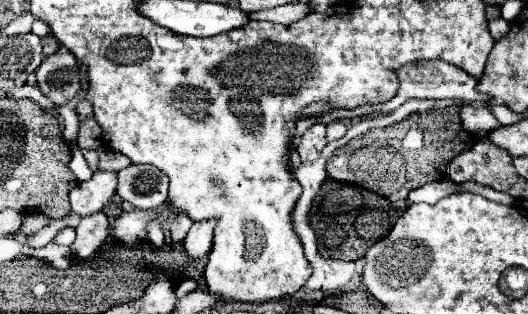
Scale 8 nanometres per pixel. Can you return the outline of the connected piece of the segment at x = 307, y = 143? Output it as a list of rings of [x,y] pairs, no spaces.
[[[312,125],[298,139],[296,151],[304,163],[312,163],[312,161],[316,161],[316,157],[320,157],[320,151],[324,149],[324,145],[326,145],[326,127],[324,125]]]

